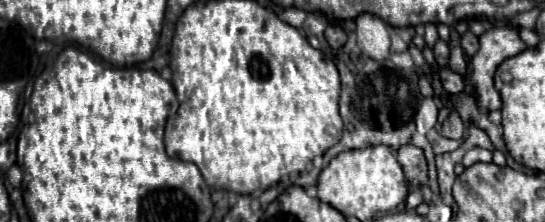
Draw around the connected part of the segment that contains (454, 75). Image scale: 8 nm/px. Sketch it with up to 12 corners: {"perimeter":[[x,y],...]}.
{"perimeter":[[450,68],[440,70],[440,80],[450,96],[464,90],[462,76]]}

